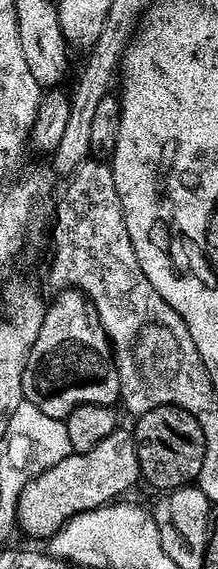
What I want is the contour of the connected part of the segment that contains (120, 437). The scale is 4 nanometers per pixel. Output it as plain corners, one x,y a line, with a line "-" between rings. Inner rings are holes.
125,427
115,429
112,435
100,439
96,447
82,453
71,452
49,473
42,474
42,497
23,495
16,502
19,514
30,517
34,512
42,513
43,534
49,535
65,525
77,513
86,513
89,509
98,509
113,502
121,493
126,493
134,484
139,484
138,460
134,450
134,438
131,430

